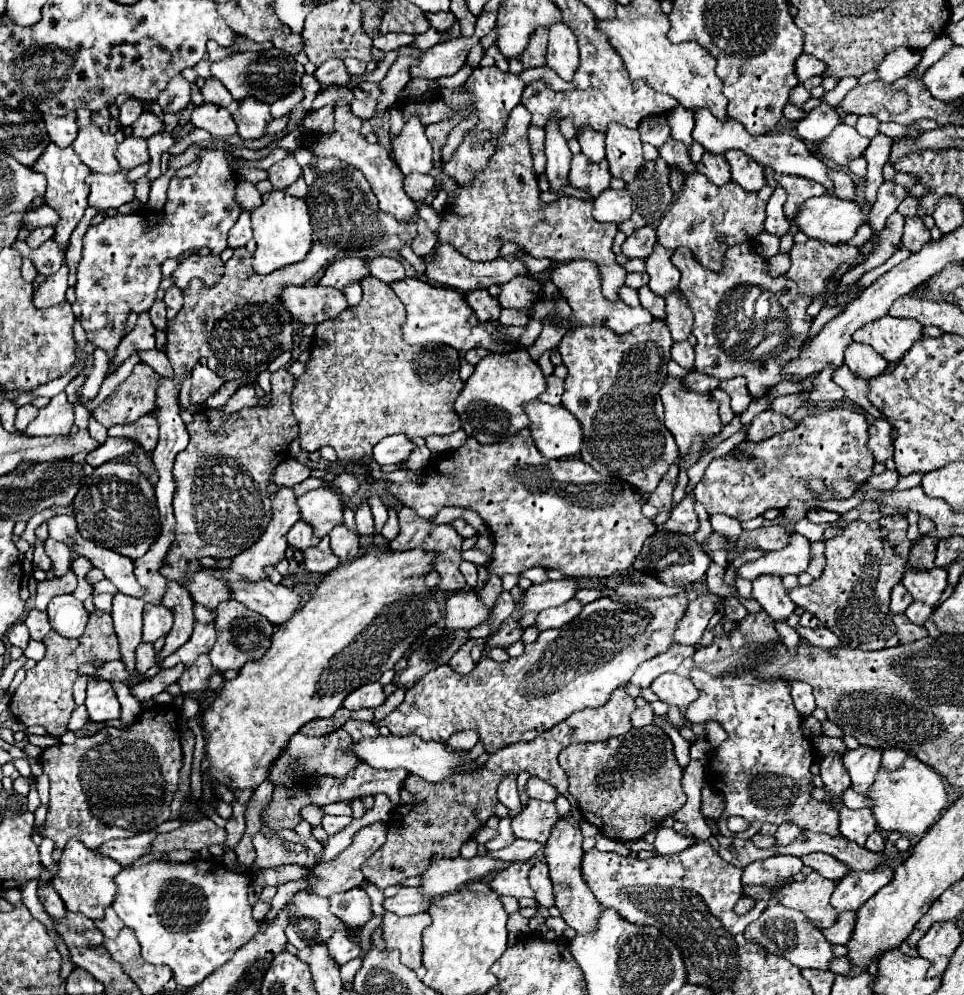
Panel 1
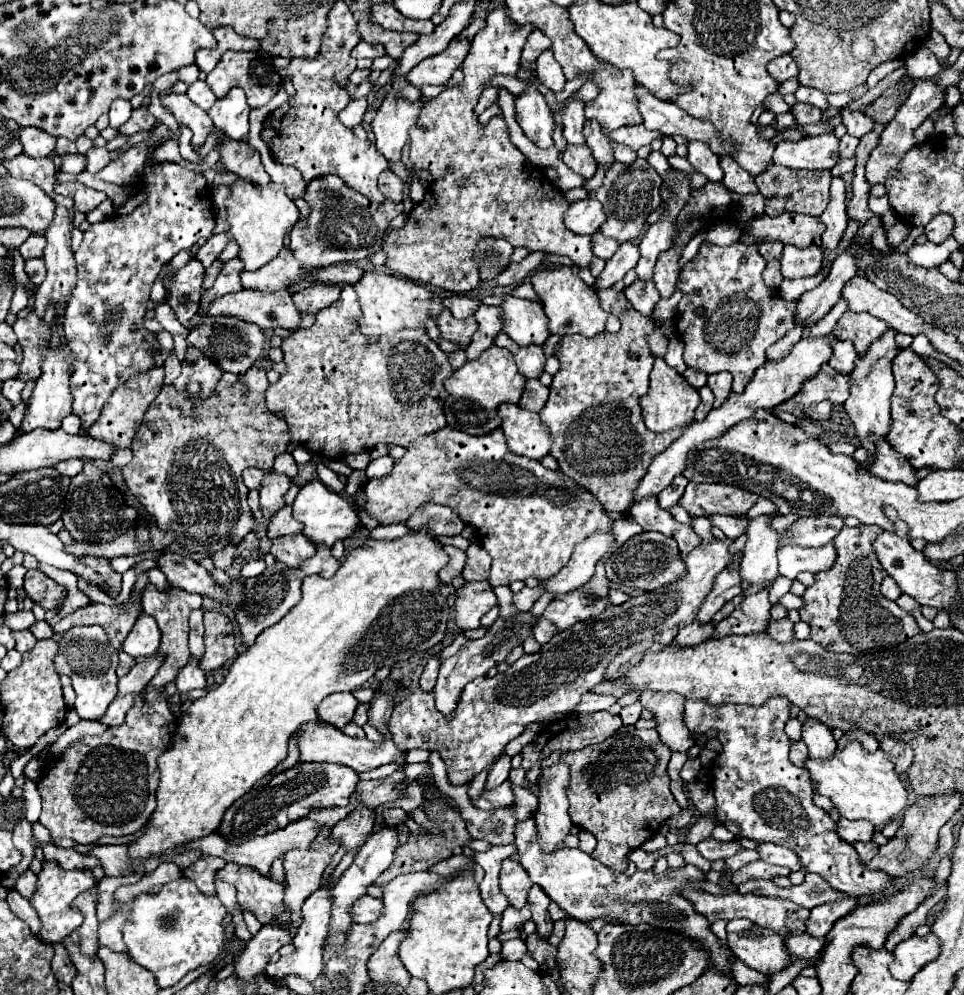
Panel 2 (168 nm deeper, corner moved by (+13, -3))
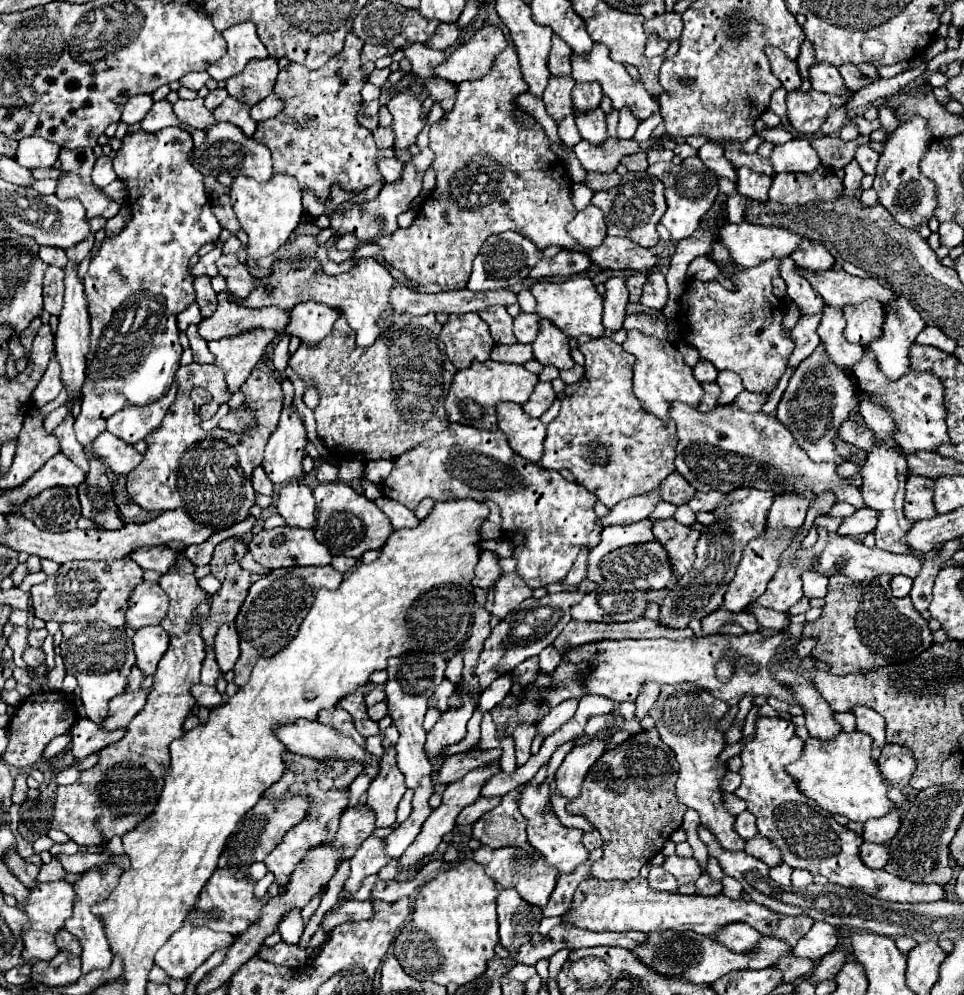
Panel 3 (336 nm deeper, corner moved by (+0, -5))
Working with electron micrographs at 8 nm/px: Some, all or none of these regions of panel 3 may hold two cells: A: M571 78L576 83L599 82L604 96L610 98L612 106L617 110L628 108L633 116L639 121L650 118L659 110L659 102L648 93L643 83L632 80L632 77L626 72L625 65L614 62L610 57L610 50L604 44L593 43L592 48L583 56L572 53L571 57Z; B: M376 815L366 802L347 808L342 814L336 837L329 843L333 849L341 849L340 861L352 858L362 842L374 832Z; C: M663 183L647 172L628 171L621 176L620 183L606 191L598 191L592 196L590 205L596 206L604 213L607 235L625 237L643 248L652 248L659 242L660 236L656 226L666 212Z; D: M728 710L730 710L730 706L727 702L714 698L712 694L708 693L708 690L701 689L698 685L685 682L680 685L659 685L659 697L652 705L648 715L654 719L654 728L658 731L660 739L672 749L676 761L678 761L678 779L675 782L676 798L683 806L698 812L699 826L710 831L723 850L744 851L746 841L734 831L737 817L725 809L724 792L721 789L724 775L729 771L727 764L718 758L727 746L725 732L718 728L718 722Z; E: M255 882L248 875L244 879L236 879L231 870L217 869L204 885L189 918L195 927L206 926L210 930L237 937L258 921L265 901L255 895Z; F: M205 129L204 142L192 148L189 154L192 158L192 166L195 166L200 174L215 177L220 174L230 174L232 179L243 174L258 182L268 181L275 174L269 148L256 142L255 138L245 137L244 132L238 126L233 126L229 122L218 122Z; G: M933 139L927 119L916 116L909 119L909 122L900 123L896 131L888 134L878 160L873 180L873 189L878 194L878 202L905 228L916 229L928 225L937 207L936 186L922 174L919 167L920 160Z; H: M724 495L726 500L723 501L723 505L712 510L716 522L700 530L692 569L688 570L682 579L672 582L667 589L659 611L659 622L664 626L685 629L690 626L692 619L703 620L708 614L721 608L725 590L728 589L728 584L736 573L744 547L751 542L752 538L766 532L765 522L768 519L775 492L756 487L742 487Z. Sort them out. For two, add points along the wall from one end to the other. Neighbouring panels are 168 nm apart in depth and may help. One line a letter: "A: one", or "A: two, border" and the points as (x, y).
A: one
B: one
C: one
D: one
E: one
F: one
G: one
H: one

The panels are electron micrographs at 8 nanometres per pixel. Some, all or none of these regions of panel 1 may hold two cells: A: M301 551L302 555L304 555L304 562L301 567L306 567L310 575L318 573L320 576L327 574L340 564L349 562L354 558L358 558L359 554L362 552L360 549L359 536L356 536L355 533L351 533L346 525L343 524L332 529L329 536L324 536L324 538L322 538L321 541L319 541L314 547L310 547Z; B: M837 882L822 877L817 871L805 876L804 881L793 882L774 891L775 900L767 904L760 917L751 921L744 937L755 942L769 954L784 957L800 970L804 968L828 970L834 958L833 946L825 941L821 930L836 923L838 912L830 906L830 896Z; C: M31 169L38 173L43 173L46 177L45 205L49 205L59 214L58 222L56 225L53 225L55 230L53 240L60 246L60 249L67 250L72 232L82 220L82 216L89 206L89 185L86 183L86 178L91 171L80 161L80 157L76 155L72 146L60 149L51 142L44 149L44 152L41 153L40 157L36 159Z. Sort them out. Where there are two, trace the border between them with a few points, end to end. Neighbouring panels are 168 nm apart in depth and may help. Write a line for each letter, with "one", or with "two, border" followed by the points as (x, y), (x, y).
A: two, border (329, 536), (329, 544), (333, 555), (341, 563)
B: two, border (774, 901), (799, 910), (807, 920), (820, 930)
C: one

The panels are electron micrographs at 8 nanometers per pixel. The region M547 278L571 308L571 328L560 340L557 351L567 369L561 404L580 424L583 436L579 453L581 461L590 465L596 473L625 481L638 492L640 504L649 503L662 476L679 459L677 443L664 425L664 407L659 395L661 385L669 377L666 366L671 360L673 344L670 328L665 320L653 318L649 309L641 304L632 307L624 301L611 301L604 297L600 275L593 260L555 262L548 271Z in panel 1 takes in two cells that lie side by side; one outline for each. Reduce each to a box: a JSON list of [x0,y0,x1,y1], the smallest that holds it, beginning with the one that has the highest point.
[[547,259,653,335],[557,318,679,504]]

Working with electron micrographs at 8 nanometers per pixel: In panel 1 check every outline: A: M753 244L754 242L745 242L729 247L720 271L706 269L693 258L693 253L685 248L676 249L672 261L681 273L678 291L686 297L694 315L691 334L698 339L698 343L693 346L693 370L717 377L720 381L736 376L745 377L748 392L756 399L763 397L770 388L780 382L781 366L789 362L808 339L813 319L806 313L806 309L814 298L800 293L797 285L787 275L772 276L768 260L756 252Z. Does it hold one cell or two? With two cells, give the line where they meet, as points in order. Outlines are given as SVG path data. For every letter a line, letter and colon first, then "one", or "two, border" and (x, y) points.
A: one

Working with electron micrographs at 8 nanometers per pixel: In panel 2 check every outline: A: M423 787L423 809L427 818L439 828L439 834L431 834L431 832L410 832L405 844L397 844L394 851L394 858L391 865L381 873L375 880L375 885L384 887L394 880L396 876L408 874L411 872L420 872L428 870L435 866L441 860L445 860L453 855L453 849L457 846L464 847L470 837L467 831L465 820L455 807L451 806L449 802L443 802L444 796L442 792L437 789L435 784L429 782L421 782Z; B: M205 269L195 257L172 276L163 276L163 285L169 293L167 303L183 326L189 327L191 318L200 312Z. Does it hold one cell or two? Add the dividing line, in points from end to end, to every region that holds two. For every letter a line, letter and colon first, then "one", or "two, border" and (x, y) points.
A: one
B: one

